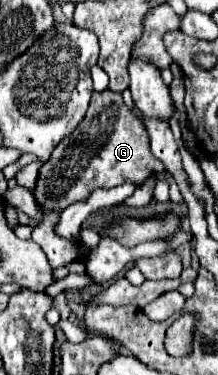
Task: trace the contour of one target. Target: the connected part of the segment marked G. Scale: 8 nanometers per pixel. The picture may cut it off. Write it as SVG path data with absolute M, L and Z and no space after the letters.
M106 88L102 92L92 92L90 108L84 120L56 146L50 160L42 164L34 196L46 210L62 212L66 206L86 200L96 188L114 188L122 182L140 184L152 172L162 170L162 162L150 152L144 122L124 104L122 94Z

